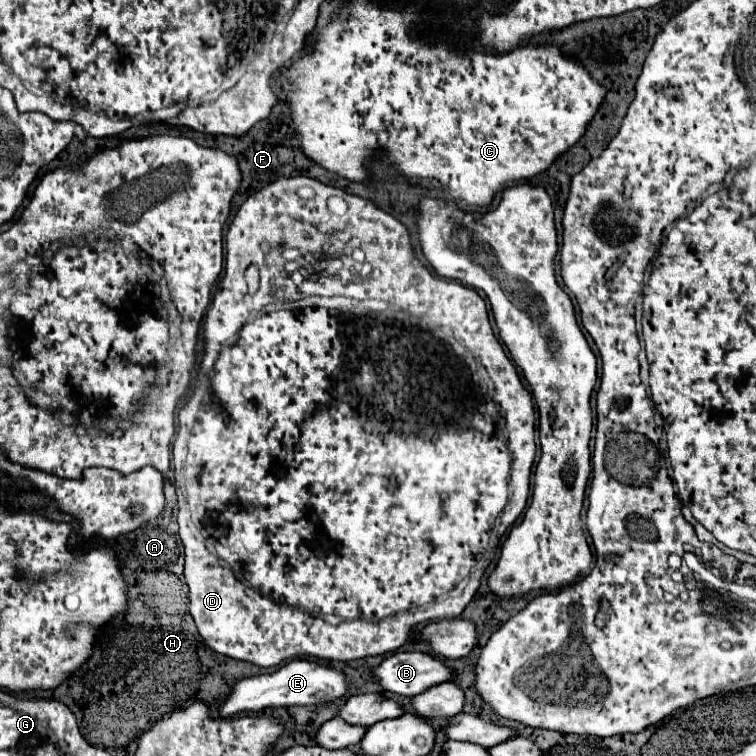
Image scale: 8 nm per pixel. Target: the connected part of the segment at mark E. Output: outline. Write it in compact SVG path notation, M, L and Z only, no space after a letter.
M294 659L280 667L274 673L266 675L254 675L254 677L244 677L232 683L228 697L220 703L218 713L220 717L234 717L240 713L256 713L264 711L268 707L290 707L290 705L316 705L316 703L326 703L336 697L342 697L348 689L346 677L336 671L322 667L314 661L306 659Z

